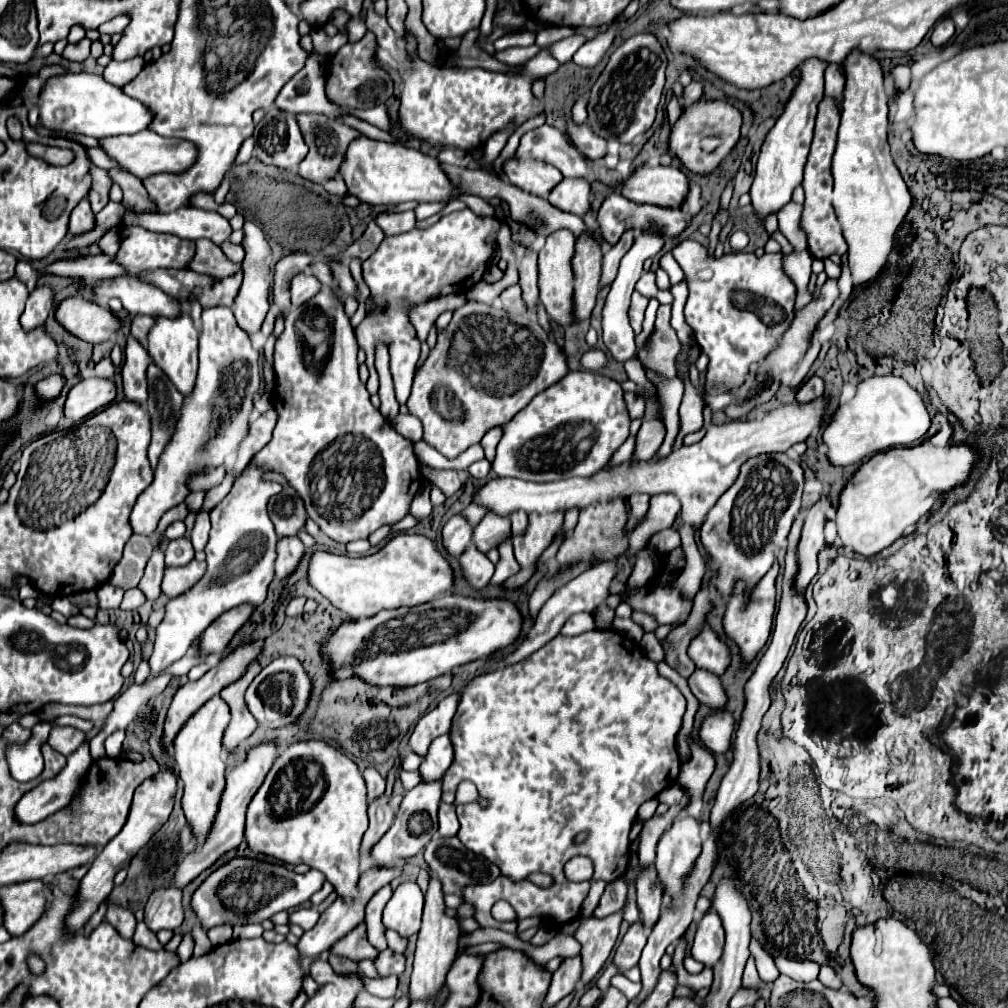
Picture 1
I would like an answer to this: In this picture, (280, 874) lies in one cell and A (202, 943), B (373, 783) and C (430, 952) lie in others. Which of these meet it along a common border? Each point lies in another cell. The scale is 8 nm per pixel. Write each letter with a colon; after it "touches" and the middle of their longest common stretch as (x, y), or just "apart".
A: touches (202, 926)
B: apart
C: apart

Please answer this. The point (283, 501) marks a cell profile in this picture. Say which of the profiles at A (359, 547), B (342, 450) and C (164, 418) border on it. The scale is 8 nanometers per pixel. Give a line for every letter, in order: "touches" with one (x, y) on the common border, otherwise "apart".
A: apart
B: touches (301, 498)
C: apart

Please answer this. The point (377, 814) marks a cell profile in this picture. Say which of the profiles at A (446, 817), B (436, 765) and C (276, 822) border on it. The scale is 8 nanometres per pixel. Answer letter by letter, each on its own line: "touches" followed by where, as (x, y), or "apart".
A: apart
B: apart
C: touches (365, 831)

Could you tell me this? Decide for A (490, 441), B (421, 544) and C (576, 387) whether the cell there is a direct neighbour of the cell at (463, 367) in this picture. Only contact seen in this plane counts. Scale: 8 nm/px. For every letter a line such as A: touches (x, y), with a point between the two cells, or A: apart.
A: touches (488, 430)
B: apart
C: touches (536, 395)

